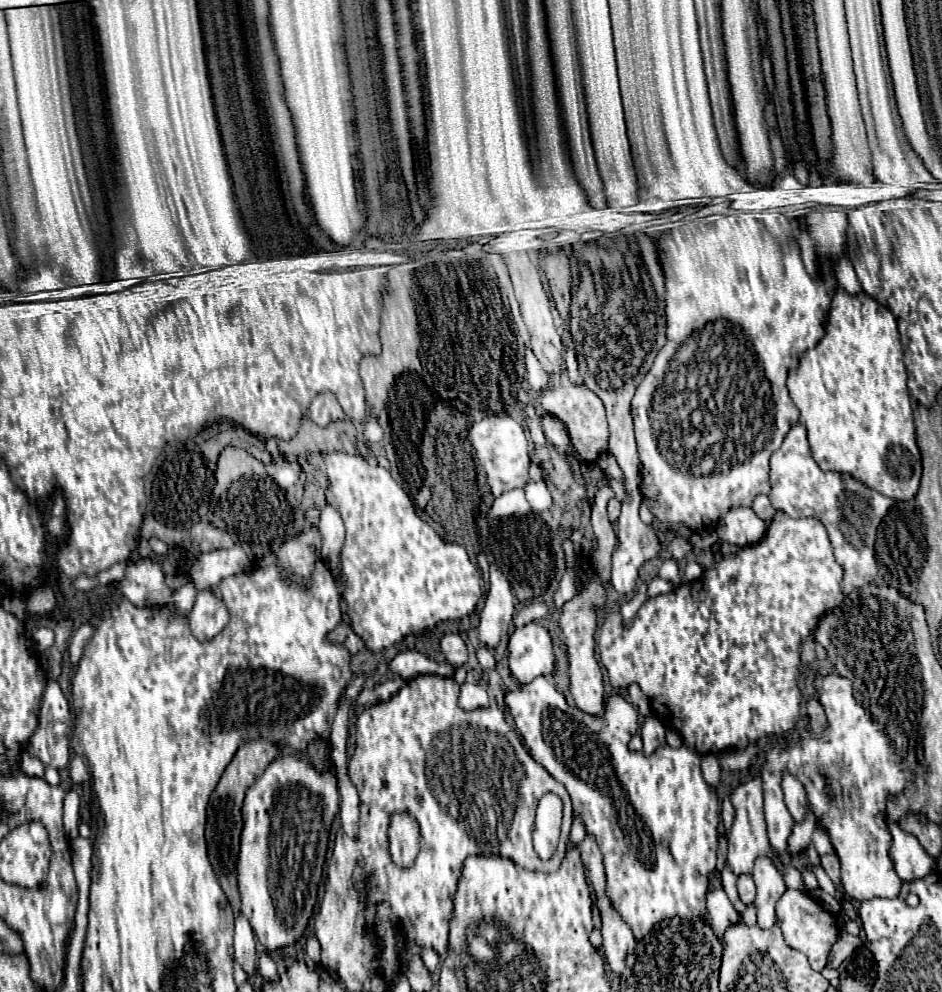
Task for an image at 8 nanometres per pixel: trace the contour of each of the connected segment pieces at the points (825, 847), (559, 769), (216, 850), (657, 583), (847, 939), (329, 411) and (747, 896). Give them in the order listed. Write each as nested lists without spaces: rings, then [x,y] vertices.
[[[817,827],[815,833],[813,833],[813,845],[815,845],[817,853],[835,853],[835,849],[829,841],[829,835],[821,827]]]
[[[545,677],[533,679],[529,685],[517,685],[505,693],[505,705],[511,711],[515,729],[523,737],[529,755],[545,767],[547,773],[565,785],[573,801],[573,817],[585,823],[585,831],[593,837],[603,853],[607,887],[613,909],[631,927],[637,941],[657,923],[671,917],[697,919],[705,909],[709,873],[715,869],[717,855],[717,823],[719,801],[701,775],[701,757],[689,747],[673,749],[669,745],[657,749],[651,757],[629,751],[633,723],[637,723],[635,707],[619,693],[609,695],[603,703],[603,715],[593,717],[581,709],[567,705],[565,697]]]
[[[257,739],[257,741],[247,741],[241,745],[241,749],[237,749],[233,761],[227,765],[225,775],[221,777],[221,781],[217,783],[209,807],[207,807],[207,829],[205,829],[205,837],[207,837],[207,851],[209,851],[209,861],[213,865],[215,875],[219,877],[219,885],[225,891],[233,913],[239,913],[239,893],[237,893],[237,873],[235,873],[235,863],[237,863],[237,851],[239,851],[239,835],[243,829],[243,821],[241,821],[241,805],[243,805],[243,797],[245,791],[257,781],[257,777],[261,777],[261,773],[265,771],[265,767],[275,759],[277,755],[277,745],[265,739]]]
[[[655,577],[651,579],[649,587],[647,587],[647,597],[657,597],[657,595],[663,595],[663,593],[669,593],[673,589],[673,585],[661,577]]]
[[[841,931],[837,942],[829,953],[827,967],[838,969],[839,965],[850,957],[862,944],[859,936],[853,936],[845,931]]]
[[[319,393],[309,405],[309,419],[319,427],[327,427],[333,421],[345,419],[345,413],[333,393]]]
[[[739,875],[739,879],[737,879],[737,893],[739,893],[739,899],[745,905],[755,901],[755,883],[753,883],[753,879],[749,875]]]

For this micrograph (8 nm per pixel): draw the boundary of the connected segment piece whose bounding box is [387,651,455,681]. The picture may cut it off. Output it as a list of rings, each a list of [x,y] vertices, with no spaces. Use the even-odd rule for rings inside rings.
[[[403,651],[397,653],[389,663],[387,663],[389,671],[403,677],[405,681],[415,677],[415,675],[423,675],[423,673],[433,673],[433,675],[449,675],[453,677],[455,667],[449,663],[435,663],[431,659],[427,659],[425,655],[417,653],[417,651]]]

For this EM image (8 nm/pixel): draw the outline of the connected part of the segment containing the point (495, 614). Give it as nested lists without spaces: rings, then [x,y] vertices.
[[[491,565],[491,577],[489,577],[489,593],[485,597],[485,607],[481,611],[481,623],[479,623],[479,641],[487,645],[489,649],[495,649],[501,645],[503,637],[513,625],[513,593],[509,587],[507,577],[501,573],[497,565]]]

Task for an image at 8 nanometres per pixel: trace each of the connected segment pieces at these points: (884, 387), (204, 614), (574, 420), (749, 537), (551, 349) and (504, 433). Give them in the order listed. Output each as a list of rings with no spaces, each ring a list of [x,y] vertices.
[[[837,289],[833,299],[831,299],[829,313],[827,313],[827,325],[825,325],[823,339],[813,349],[807,349],[803,353],[803,357],[799,359],[799,367],[789,373],[787,387],[789,387],[793,403],[797,405],[799,413],[801,413],[799,421],[807,429],[807,437],[809,437],[809,443],[811,443],[813,459],[817,461],[817,465],[821,469],[829,469],[829,471],[837,471],[837,473],[847,473],[853,479],[869,485],[871,489],[877,489],[879,493],[885,493],[885,497],[893,497],[895,501],[905,501],[905,499],[913,499],[915,497],[915,493],[919,489],[919,481],[921,481],[921,453],[919,453],[919,447],[915,443],[913,407],[911,407],[911,397],[909,389],[907,389],[907,373],[905,373],[905,365],[903,365],[903,347],[901,347],[899,333],[897,333],[897,321],[895,321],[893,313],[889,309],[883,307],[883,311],[881,311],[879,303],[873,297],[865,295],[865,293],[849,295],[845,289]]]
[[[205,589],[197,595],[197,601],[189,613],[189,623],[193,635],[199,641],[205,641],[215,637],[229,623],[229,611],[221,597]]]
[[[563,371],[561,375],[561,383],[553,389],[545,389],[539,397],[541,401],[541,409],[555,415],[559,421],[565,423],[573,449],[577,451],[581,461],[595,461],[599,457],[599,453],[607,451],[607,439],[609,439],[609,429],[607,429],[607,419],[605,419],[605,407],[601,403],[601,399],[591,393],[587,387],[579,385],[573,387],[567,379],[567,373]]]
[[[737,507],[737,509],[731,509],[717,523],[715,531],[721,541],[727,541],[737,547],[745,547],[745,545],[755,545],[757,541],[761,541],[761,537],[765,535],[765,529],[767,529],[767,523],[759,519],[753,513],[753,509]]]
[[[509,253],[509,255],[503,255],[503,259],[505,259],[505,265],[507,265],[509,275],[511,275],[511,283],[513,283],[513,289],[515,289],[515,299],[519,301],[519,307],[521,307],[521,317],[523,317],[527,329],[529,329],[529,335],[531,335],[531,349],[533,349],[535,357],[539,359],[541,367],[547,373],[559,371],[563,355],[565,355],[565,347],[561,343],[561,335],[557,333],[557,327],[553,323],[553,315],[551,315],[551,309],[549,309],[549,299],[543,291],[537,265],[529,259],[527,253]]]
[[[489,415],[481,421],[477,421],[469,429],[469,441],[473,445],[473,451],[487,471],[489,487],[495,497],[499,497],[505,491],[511,491],[515,487],[525,487],[529,477],[529,441],[525,437],[525,431],[521,423],[509,415]]]

